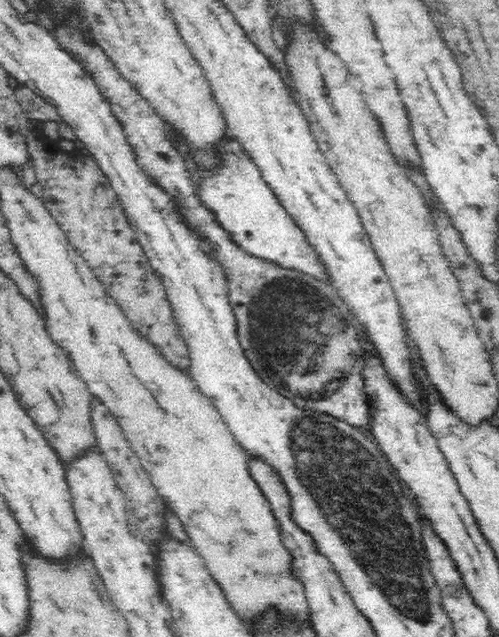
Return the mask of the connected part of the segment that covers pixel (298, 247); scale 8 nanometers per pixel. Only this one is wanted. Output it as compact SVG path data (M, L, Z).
M159 118L159 119L161 119L161 121L163 121L163 123L165 123L165 126L169 132L168 136L170 137L171 147L173 147L173 151L175 151L175 153L177 153L177 155L179 155L179 157L181 157L181 159L185 160L185 164L186 164L185 167L187 167L187 173L189 173L189 179L191 179L191 181L193 181L193 187L195 187L195 197L197 197L197 201L199 201L199 203L201 204L201 207L210 210L211 214L213 214L213 218L215 220L215 223L217 223L217 226L221 227L221 229L223 229L223 231L225 231L227 233L227 235L229 235L229 239L231 239L231 241L233 241L233 243L235 243L235 245L237 245L237 247L239 247L239 249L241 249L241 251L249 254L250 257L257 258L261 261L267 261L269 263L273 263L273 265L277 265L281 269L299 272L303 275L310 276L311 278L313 278L321 283L325 283L325 285L331 285L331 287L333 287L333 289L335 289L335 293L336 293L336 288L334 288L334 286L332 286L332 280L331 280L329 271L327 270L325 263L322 261L320 254L317 252L317 249L312 245L311 242L308 241L308 236L305 234L305 231L296 223L296 219L293 218L293 215L287 209L285 209L285 207L283 207L283 205L281 205L280 198L273 192L272 187L269 186L269 183L262 177L261 169L257 166L257 163L250 157L250 154L246 151L245 146L243 146L243 144L241 144L241 142L239 142L232 134L229 134L228 132L226 132L226 128L225 128L225 130L223 130L223 134L221 134L221 138L217 138L217 140L215 140L215 142L213 142L213 144L211 144L211 146L209 146L209 153L211 153L211 157L213 157L213 159L215 159L215 164L213 164L213 166L204 166L204 164L198 164L198 162L196 162L196 160L194 160L194 156L196 155L196 152L198 150L196 150L196 146L194 146L194 144L192 144L192 142L188 142L188 138L184 138L184 134L180 134L180 132L182 130L176 130L176 127L172 126L171 122L166 122L165 120L162 120L162 118Z

